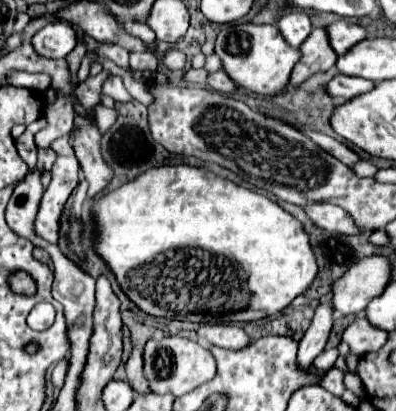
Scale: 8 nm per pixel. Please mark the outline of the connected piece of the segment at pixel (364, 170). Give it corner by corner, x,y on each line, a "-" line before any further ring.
361,160
359,164
355,164
355,166
351,166
353,168
353,172
355,174
359,174
359,176
375,176
377,174
377,166
375,164
371,164
369,160

